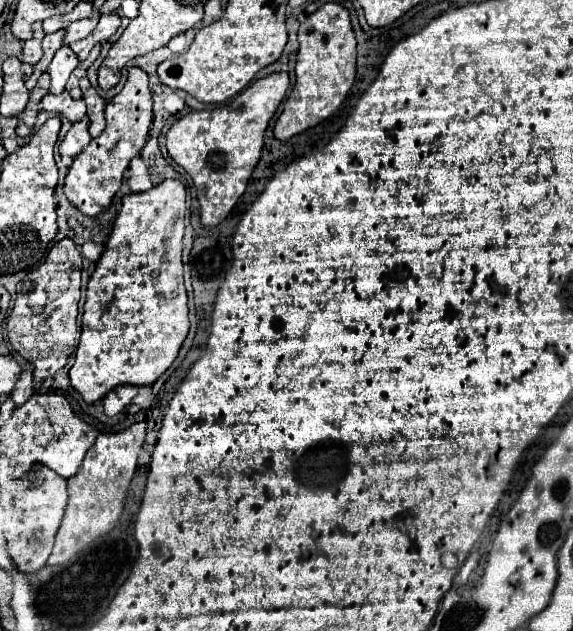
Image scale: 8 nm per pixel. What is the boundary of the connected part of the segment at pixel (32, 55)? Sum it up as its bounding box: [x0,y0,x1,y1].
[22,22,44,64]

